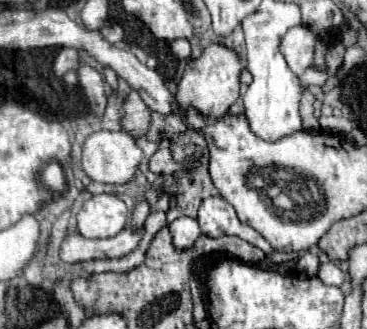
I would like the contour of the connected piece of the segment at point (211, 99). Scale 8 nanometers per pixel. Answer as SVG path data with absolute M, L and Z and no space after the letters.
M209 45L199 59L187 63L185 73L177 85L177 101L183 109L193 105L199 113L209 117L223 117L239 97L239 75L247 69L247 59L225 45Z

